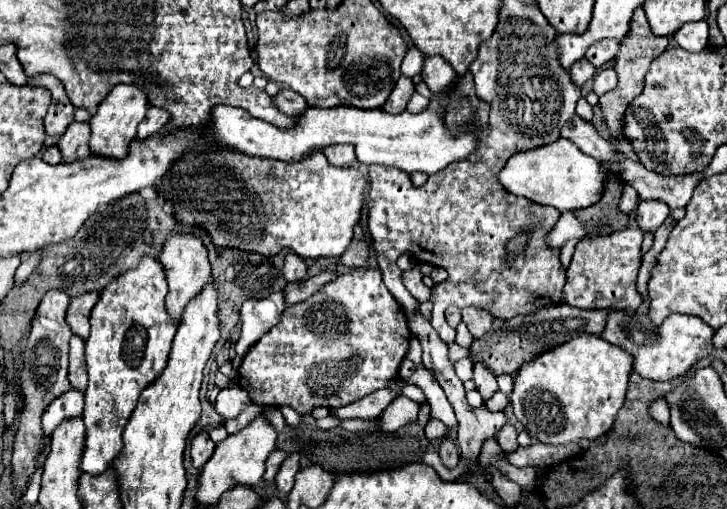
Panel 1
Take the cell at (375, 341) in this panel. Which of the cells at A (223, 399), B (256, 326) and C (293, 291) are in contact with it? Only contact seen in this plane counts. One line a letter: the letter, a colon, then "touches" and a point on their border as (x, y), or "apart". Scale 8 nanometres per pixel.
A: touches (247, 392)
B: touches (266, 332)
C: touches (315, 293)

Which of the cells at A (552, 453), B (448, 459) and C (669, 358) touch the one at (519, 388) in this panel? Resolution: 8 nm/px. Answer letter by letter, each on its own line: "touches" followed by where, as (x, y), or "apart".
A: touches (555, 444)
B: apart
C: touches (620, 347)

